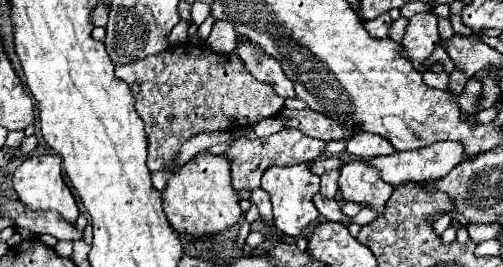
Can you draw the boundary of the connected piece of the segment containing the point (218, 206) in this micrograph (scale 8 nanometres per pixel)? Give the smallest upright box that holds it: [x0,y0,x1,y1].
[162,152,242,240]

